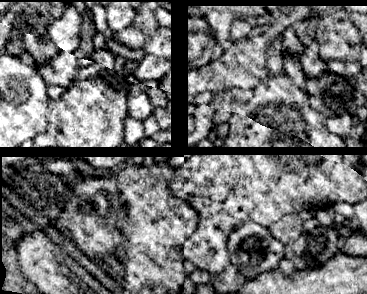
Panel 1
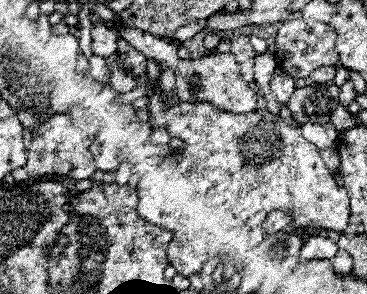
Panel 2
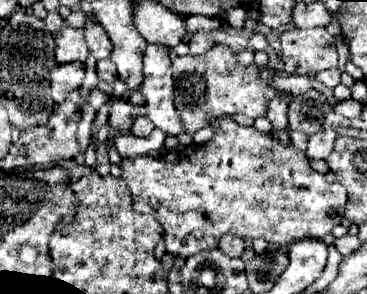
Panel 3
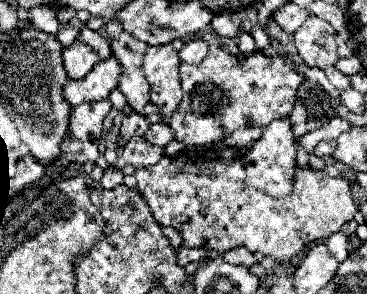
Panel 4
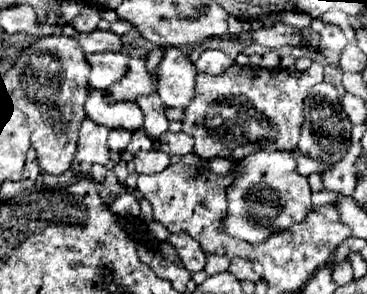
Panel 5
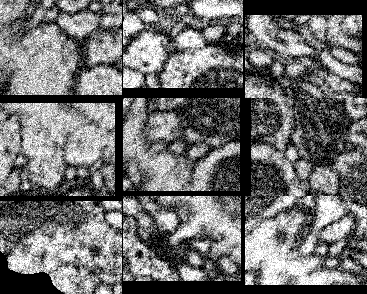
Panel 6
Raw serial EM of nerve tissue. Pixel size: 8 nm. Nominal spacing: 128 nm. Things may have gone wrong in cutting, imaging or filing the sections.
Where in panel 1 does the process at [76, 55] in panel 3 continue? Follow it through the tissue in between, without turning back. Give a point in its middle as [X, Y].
[64, 34]

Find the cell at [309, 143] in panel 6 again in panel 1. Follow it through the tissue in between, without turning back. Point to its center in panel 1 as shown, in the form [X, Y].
[332, 95]

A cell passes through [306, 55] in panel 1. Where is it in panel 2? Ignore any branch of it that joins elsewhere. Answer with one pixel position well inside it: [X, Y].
[283, 87]

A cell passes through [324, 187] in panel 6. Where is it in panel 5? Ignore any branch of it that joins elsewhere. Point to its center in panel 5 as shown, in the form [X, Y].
[341, 178]

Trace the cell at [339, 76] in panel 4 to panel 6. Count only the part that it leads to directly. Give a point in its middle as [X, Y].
[354, 103]

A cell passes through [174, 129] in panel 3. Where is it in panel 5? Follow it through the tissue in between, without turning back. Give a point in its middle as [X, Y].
[177, 75]

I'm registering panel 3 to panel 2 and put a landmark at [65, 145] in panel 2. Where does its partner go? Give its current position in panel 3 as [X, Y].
[53, 130]

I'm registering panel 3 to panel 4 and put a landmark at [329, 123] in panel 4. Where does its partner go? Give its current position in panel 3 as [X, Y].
[323, 123]

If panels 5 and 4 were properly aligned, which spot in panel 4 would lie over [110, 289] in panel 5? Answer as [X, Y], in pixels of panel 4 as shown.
[111, 285]

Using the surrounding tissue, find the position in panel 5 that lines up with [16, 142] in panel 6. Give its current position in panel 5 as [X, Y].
[24, 143]

